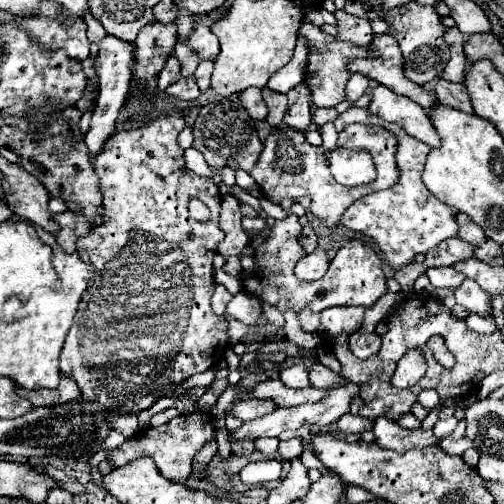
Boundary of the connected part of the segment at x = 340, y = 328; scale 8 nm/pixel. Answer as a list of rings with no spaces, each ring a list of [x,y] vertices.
[[[330,307],[320,313],[320,333],[324,335],[352,335],[362,327],[364,307]]]

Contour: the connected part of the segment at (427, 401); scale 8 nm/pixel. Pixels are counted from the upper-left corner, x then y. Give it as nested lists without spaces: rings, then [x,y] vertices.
[[[424,389],[417,397],[417,401],[420,401],[426,409],[434,409],[438,403],[440,403],[440,397],[434,389]]]

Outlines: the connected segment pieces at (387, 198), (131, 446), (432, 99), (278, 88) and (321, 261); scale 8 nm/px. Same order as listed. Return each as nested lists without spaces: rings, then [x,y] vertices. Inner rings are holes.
[[[352,107],[346,113],[338,115],[338,119],[334,123],[340,123],[340,131],[344,129],[346,123],[348,125],[350,123],[380,125],[400,137],[400,179],[398,179],[398,183],[386,191],[372,193],[364,199],[358,199],[356,203],[352,203],[350,209],[344,211],[344,215],[340,219],[342,225],[346,225],[350,231],[368,235],[376,245],[380,245],[380,251],[386,257],[386,265],[390,265],[392,269],[404,267],[404,265],[412,263],[416,255],[428,253],[444,239],[456,237],[458,223],[456,223],[454,209],[448,207],[446,203],[442,203],[436,195],[432,195],[422,183],[422,169],[424,169],[424,163],[426,163],[426,157],[430,151],[428,145],[410,137],[400,125],[388,123],[388,121],[380,119],[378,115],[372,115],[368,109]]]
[[[188,413],[188,415],[178,415],[174,417],[170,423],[162,425],[160,429],[154,429],[154,427],[148,427],[144,429],[142,433],[134,435],[132,439],[126,439],[124,445],[120,445],[118,449],[112,449],[106,453],[106,459],[110,459],[112,463],[116,463],[116,467],[120,465],[126,465],[138,457],[152,457],[156,461],[156,467],[158,471],[170,479],[170,481],[180,481],[184,483],[188,477],[190,477],[190,465],[196,457],[196,453],[204,447],[204,443],[212,441],[214,439],[214,423],[212,423],[212,415],[210,413]]]
[[[384,33],[372,39],[372,47],[380,53],[378,59],[354,59],[352,63],[348,63],[348,69],[352,73],[362,73],[380,85],[386,85],[398,95],[414,99],[424,109],[432,109],[436,103],[436,95],[428,93],[422,85],[412,83],[404,75],[404,59],[396,39]]]
[[[300,37],[294,49],[294,57],[290,63],[286,63],[282,69],[278,69],[270,81],[268,87],[276,93],[288,93],[292,87],[296,87],[300,81],[304,81],[304,67],[308,61],[308,43]]]
[[[316,247],[312,253],[308,253],[306,257],[302,257],[296,265],[296,277],[298,279],[306,279],[306,281],[314,281],[326,275],[330,265],[330,259],[326,255],[326,251],[322,247]]]

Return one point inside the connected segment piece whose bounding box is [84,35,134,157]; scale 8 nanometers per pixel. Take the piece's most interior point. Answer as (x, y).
(116, 58)

